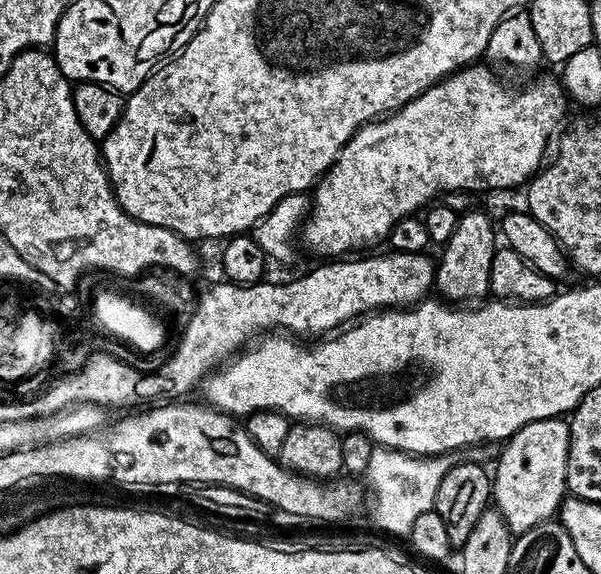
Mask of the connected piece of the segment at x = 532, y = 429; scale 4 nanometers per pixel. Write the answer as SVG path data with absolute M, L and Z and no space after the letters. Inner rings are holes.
M563 417L531 422L503 443L500 463L494 470L492 498L495 509L506 520L513 535L519 536L549 521L569 493L568 453L571 425Z

